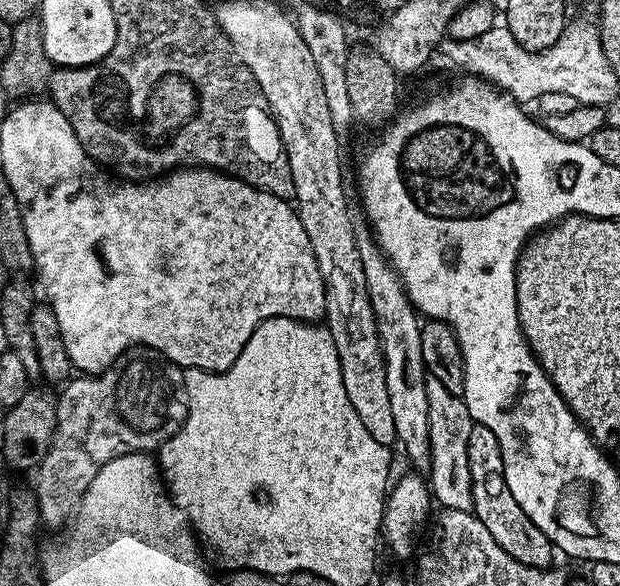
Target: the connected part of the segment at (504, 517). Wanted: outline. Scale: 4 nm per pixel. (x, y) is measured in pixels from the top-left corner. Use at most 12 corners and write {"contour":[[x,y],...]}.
{"contour":[[469,432],[473,512],[513,560],[552,565],[551,542],[513,500],[501,444]]}

